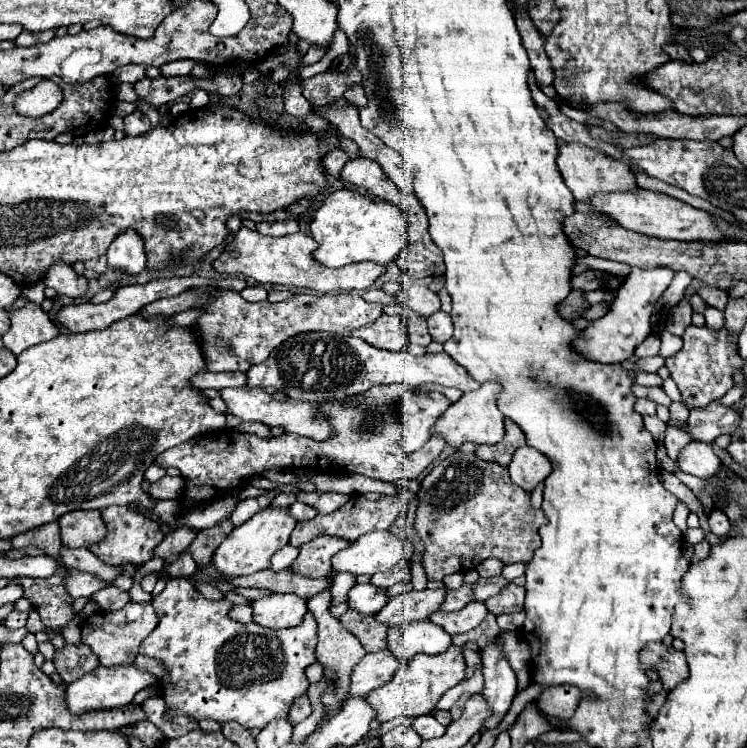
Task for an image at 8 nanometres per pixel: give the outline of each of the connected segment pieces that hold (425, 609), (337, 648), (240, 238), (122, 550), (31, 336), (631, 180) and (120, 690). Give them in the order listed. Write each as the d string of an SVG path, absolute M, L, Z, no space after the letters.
M446 588L436 590L410 590L388 600L388 604L376 614L376 618L388 626L400 626L416 620L426 620L428 614L436 612L442 606Z
M324 590L322 594L316 594L314 598L308 600L308 610L314 614L316 622L318 622L318 646L316 646L316 662L320 662L324 666L324 680L328 682L326 690L322 692L320 700L324 704L324 716L320 720L318 726L322 726L322 722L328 722L338 710L342 710L344 702L342 698L346 698L346 690L350 690L350 674L354 670L354 666L360 662L360 658L366 654L362 644L358 642L358 638L354 634L350 634L338 618L334 618L330 614L330 590Z
M240 228L234 240L226 246L218 260L214 260L214 270L220 274L244 274L254 278L260 284L284 284L304 290L316 290L320 294L328 294L334 290L366 290L370 288L384 272L386 266L378 266L376 262L360 262L344 268L326 268L318 264L312 252L318 248L318 242L304 232L288 234L288 236L262 236L256 230Z
M110 506L102 512L102 518L106 522L108 534L102 542L98 542L98 546L88 546L88 550L110 566L118 566L122 562L132 562L138 566L146 564L154 556L154 546L158 546L158 542L162 542L162 538L164 538L162 530L160 530L160 522L150 520L150 518L130 510L128 506Z
M26 302L22 308L10 308L8 318L10 330L2 338L4 346L16 356L34 344L58 336L58 328L50 320L50 316L44 314L42 308L34 302Z
M570 142L564 144L560 148L560 154L556 158L558 170L564 178L564 184L570 188L572 196L578 202L588 202L590 198L594 198L596 194L610 194L610 192L630 192L636 190L636 176L632 174L630 166L626 166L626 162L618 162L616 158L610 158L606 152L590 148L586 144L578 144L578 142Z
M134 664L130 666L98 666L94 672L82 676L80 680L68 684L66 688L66 700L68 708L74 714L82 714L88 710L112 710L112 708L122 708L132 702L132 698L144 690L150 684L156 684L158 678L146 670L136 668Z

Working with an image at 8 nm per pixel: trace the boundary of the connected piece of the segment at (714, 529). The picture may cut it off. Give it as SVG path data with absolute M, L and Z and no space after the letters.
M712 510L710 514L710 532L716 536L726 536L730 532L730 520L720 510Z

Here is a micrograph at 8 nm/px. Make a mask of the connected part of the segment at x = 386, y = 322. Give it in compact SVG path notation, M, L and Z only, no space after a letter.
M382 314L378 322L372 322L370 326L362 326L352 334L384 350L404 350L408 344L408 326L406 326L406 318L402 316Z

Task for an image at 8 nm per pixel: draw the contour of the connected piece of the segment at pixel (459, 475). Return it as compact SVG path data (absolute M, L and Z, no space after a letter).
M456 450L452 456L442 460L422 480L422 488L418 492L418 512L414 528L418 530L426 548L422 564L430 580L442 580L446 574L454 572L468 572L486 558L498 558L504 564L530 562L534 550L540 546L538 528L542 524L546 524L544 512L532 508L530 494L520 490L520 486L510 480L508 468L498 466L496 462L480 460L472 452Z

